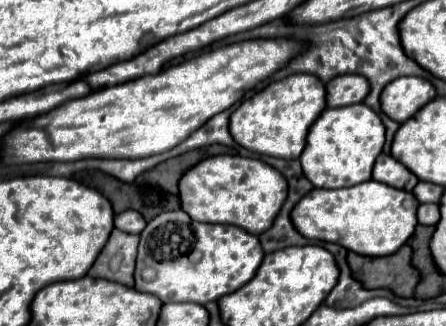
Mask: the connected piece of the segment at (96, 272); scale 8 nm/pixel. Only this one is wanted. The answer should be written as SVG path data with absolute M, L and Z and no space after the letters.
M114 228L108 244L100 252L88 274L92 278L106 278L124 286L134 286L138 240L140 238L136 234L128 234Z

